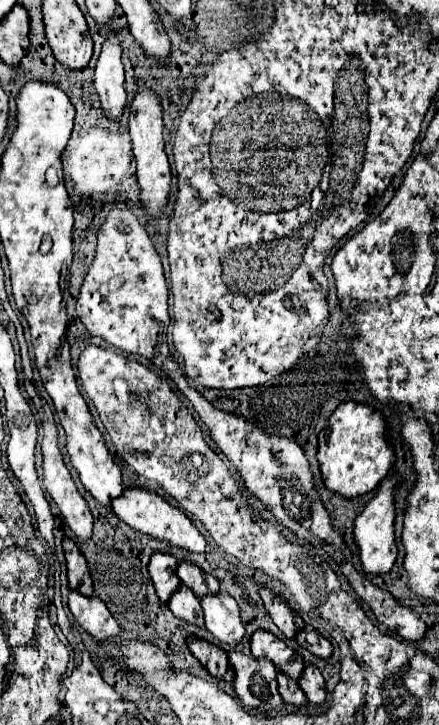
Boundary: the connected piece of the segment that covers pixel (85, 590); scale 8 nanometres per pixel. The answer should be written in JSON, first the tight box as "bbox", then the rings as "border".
{"bbox":[64,539,94,595],"border":[[[64,539],[64,555],[66,555],[66,563],[68,563],[70,589],[78,591],[80,595],[94,595],[92,577],[88,573],[86,559],[84,559],[84,555],[80,553],[80,549],[74,541]]]}

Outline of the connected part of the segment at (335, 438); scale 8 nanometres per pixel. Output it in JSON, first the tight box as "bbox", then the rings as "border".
{"bbox":[318,403,394,499],"border":[[[342,403],[328,419],[326,429],[318,437],[318,463],[324,475],[324,485],[328,491],[354,499],[358,495],[370,493],[388,475],[394,465],[394,453],[386,441],[386,423],[380,413],[374,413],[368,405]]]}

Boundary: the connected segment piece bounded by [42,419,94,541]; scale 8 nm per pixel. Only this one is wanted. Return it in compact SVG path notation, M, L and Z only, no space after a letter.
M48 419L42 423L44 427L44 441L42 441L42 467L44 467L44 489L50 493L50 497L54 499L54 503L58 505L66 525L74 531L74 535L78 537L78 541L88 541L92 537L92 513L88 509L88 503L84 501L84 497L78 493L72 477L70 477L70 471L66 469L64 461L62 461L62 453L60 453L60 447L58 447L58 429L56 429L56 423L54 419Z

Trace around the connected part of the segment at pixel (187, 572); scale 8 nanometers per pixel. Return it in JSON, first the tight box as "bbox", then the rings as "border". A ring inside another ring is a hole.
{"bbox":[176,563,218,597],"border":[[[180,563],[178,569],[176,569],[176,575],[180,577],[180,581],[188,589],[192,589],[192,593],[196,597],[218,593],[218,581],[212,575],[208,575],[202,569],[198,569],[196,565],[192,565],[192,563]]]}

